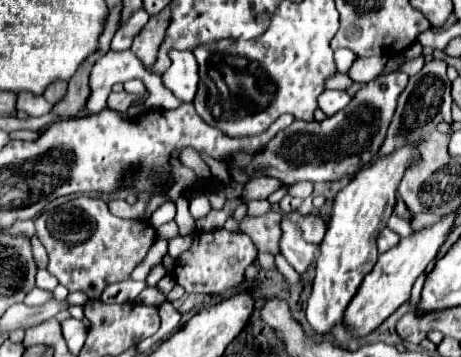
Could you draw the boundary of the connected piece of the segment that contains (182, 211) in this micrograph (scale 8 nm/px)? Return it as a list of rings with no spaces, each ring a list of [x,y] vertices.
[[[178,197],[176,199],[176,207],[178,207],[178,211],[176,211],[174,221],[180,227],[180,235],[188,235],[188,233],[196,231],[196,221],[192,219],[192,215],[188,211],[188,199],[186,197]]]

